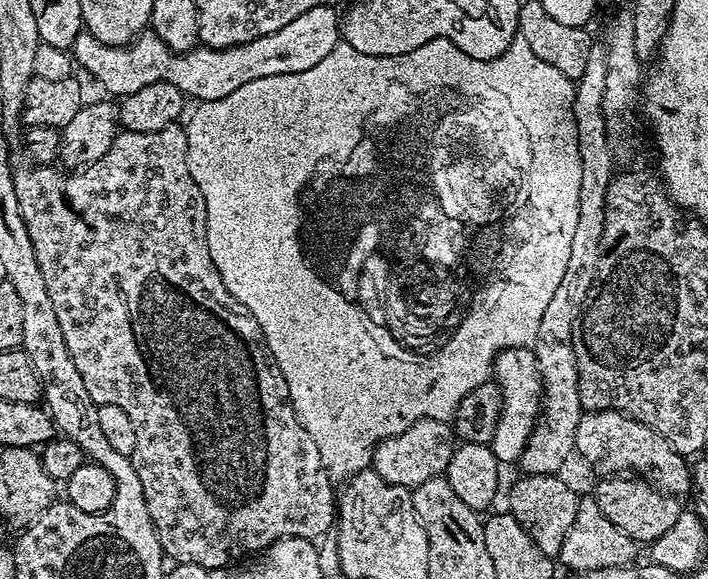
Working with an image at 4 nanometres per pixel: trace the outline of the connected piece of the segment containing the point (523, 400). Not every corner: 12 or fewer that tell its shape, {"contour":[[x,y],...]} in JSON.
{"contour":[[531,347],[505,348],[494,383],[504,405],[490,445],[515,465],[542,416]]}

